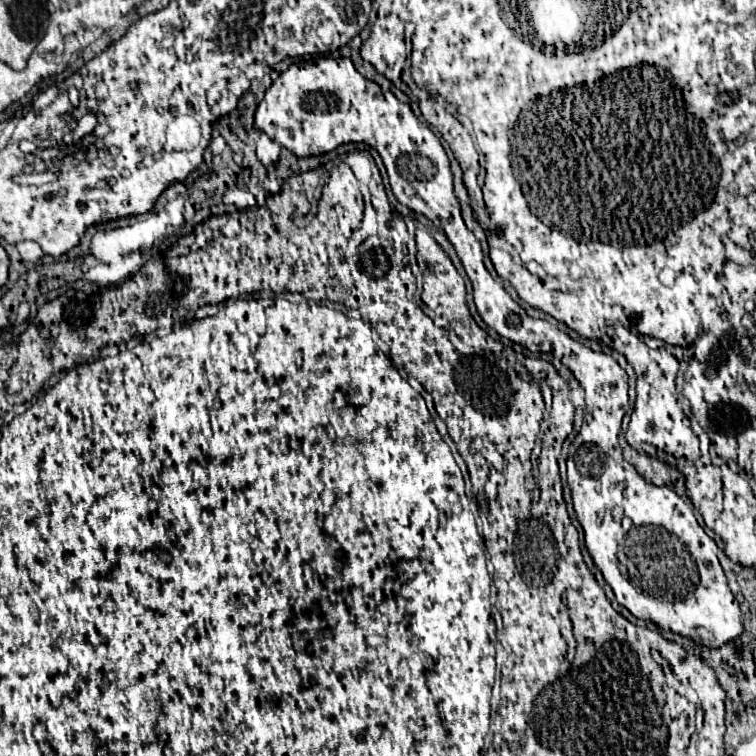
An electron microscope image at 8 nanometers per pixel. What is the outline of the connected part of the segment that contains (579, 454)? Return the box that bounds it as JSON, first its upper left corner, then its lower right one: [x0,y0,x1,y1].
[254,57,744,647]

